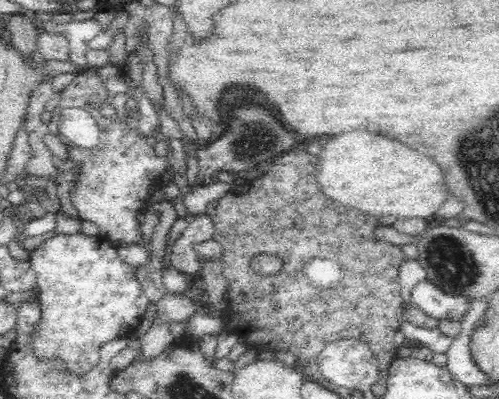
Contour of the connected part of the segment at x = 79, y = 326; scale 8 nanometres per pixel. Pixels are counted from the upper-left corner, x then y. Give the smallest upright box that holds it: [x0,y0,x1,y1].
[28,233,149,374]

